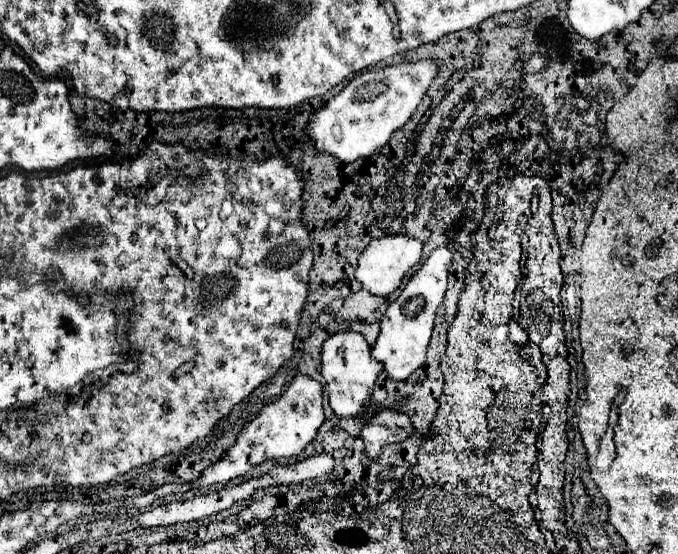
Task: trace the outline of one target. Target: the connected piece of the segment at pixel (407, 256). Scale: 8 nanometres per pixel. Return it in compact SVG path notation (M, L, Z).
M395 234L395 236L385 236L371 240L371 244L365 248L365 252L359 256L359 266L355 270L355 278L375 296L389 296L395 292L403 280L403 276L419 264L421 260L421 250L423 242L417 238L405 236L405 234Z

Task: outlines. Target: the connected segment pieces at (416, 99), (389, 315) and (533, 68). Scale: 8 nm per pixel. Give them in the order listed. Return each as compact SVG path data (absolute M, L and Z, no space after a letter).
M439 60L403 62L381 70L365 70L313 114L307 134L315 140L319 152L327 152L341 162L367 158L385 146L395 130L409 122L439 70Z
M437 248L431 252L431 256L423 262L423 266L411 276L401 296L387 308L383 320L381 320L381 334L377 338L377 344L371 350L371 356L379 362L383 362L385 372L393 380L405 380L411 372L415 372L419 366L425 364L427 346L431 340L433 320L439 304L443 302L445 290L447 290L447 276L449 276L449 264L453 260L453 254L449 248Z
M533 54L533 56L525 62L525 70L523 70L523 74L539 72L543 66L545 66L545 56L541 56L541 54Z

